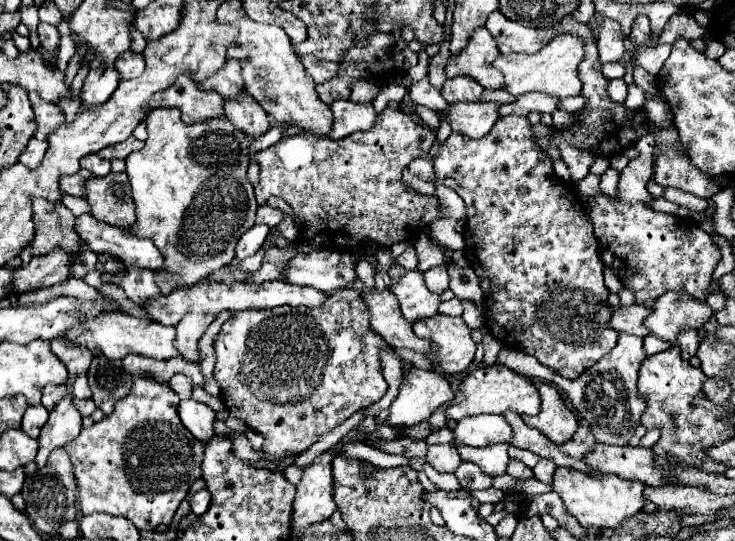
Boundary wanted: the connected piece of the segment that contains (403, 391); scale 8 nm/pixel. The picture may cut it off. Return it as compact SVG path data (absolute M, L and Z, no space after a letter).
M411 368L403 374L397 398L387 416L389 426L415 426L425 422L441 404L453 400L449 382L439 372Z

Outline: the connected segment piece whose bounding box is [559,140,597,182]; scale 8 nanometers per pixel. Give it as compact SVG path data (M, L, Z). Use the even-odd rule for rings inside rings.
M561 140L559 150L561 150L561 158L565 160L565 164L567 164L569 172L571 172L573 182L583 180L589 174L589 166L597 158L595 152L591 152L587 148L577 148L569 140Z

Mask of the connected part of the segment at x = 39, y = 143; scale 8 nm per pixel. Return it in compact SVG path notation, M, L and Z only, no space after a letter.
M31 138L27 148L23 150L23 154L19 156L19 162L27 168L37 168L39 162L43 160L43 154L47 150L47 140L37 140L37 138Z

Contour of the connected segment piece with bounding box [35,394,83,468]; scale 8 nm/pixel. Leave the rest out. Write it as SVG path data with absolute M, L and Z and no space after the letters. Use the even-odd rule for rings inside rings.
M67 394L65 398L61 398L55 408L49 414L47 424L43 426L43 432L39 436L39 452L37 452L37 466L43 468L43 464L47 464L47 456L51 454L51 450L65 446L67 442L75 440L81 432L81 412L77 410L73 396Z

